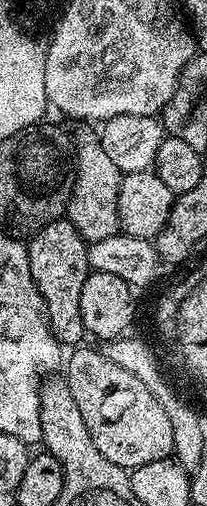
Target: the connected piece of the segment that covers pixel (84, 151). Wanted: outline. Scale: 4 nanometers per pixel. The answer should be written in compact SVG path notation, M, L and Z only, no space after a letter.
M81 124L76 127L77 134L72 135L75 147L75 173L73 191L67 211L67 221L83 236L86 243L107 240L121 230L119 224L119 184L122 172L115 168L115 163L103 152L98 131L92 125Z

